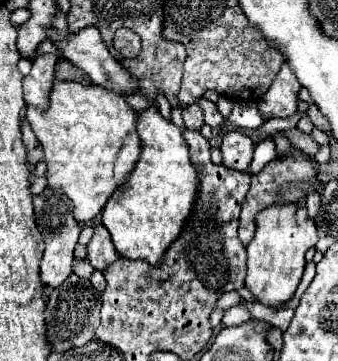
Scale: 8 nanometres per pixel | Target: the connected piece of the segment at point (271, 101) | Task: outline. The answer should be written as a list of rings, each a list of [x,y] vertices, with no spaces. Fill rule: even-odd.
[[[288,64],[282,66],[268,92],[258,102],[258,112],[268,118],[290,118],[296,114],[300,82],[290,72]]]

